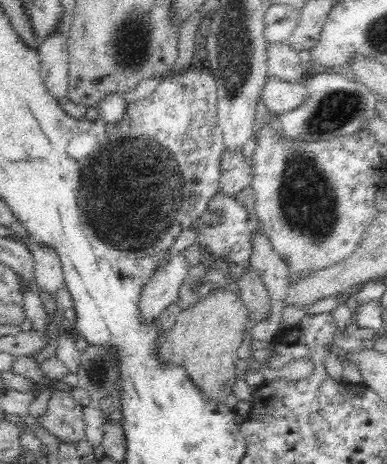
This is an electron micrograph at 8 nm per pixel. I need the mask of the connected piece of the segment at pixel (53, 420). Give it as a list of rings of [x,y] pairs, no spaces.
[[[66,391],[50,394],[49,407],[42,418],[41,425],[57,438],[72,443],[84,438],[85,424],[83,406],[78,404]]]

